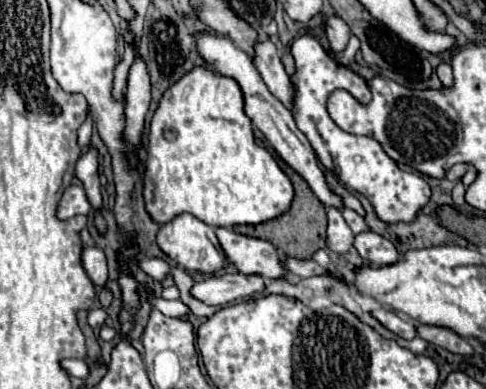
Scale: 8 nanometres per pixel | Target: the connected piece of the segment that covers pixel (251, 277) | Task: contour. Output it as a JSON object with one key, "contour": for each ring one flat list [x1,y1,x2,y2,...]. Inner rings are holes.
{"contour":[[212,274,194,284,192,296,212,306,226,306,236,298,248,298,264,288,264,278,258,274]]}

